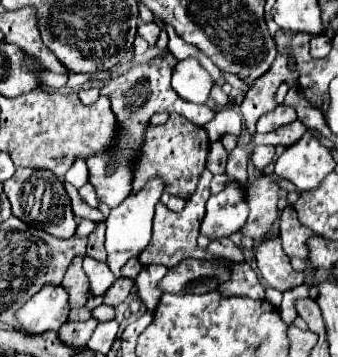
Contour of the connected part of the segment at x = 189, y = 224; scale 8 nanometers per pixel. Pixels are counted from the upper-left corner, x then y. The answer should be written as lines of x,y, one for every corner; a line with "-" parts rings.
208,170
202,172
200,182
196,192
192,194
192,198
186,200
186,208
180,214
174,214
172,210
164,208
162,204
156,206
156,216
154,216
154,234
152,234
148,248
140,254
140,264
142,266
152,266
152,264
164,264
168,268
178,266
182,260
186,258
196,258
196,260
210,260
210,262
222,262
222,258
216,258
212,254
208,254
206,250
200,250
196,244
196,238
200,234
200,224
204,218
204,206
210,198
210,180
212,174

